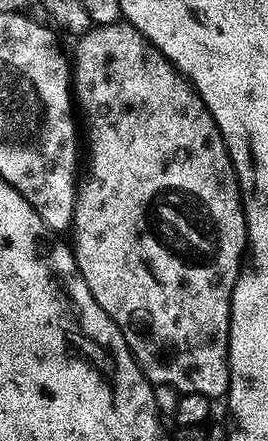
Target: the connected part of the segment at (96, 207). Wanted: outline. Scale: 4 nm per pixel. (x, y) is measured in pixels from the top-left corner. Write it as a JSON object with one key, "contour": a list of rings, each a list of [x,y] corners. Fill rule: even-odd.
{"contour":[[[119,21],[91,26],[77,43],[76,55],[72,57],[72,77],[77,88],[80,87],[90,125],[90,171],[94,174],[87,183],[85,180],[81,184],[78,205],[74,210],[72,250],[78,272],[84,277],[84,285],[88,285],[88,293],[96,297],[96,305],[100,305],[100,309],[104,309],[104,313],[108,313],[110,320],[121,329],[128,349],[151,384],[170,386],[184,395],[200,393],[211,401],[218,401],[230,389],[230,298],[248,251],[242,195],[238,191],[238,178],[224,145],[224,137],[220,137],[212,113],[208,113],[204,101],[190,82],[129,23]]]}

